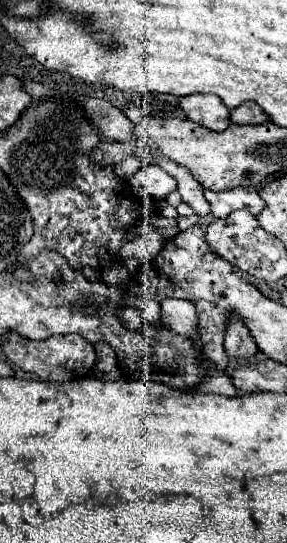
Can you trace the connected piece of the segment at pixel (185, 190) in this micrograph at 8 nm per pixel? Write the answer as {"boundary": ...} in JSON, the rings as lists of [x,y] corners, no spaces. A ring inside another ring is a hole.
{"boundary":[[[155,157],[155,159],[157,159],[157,165],[161,165],[169,175],[173,175],[177,179],[177,189],[179,189],[179,195],[183,197],[183,201],[189,203],[199,217],[209,215],[211,207],[203,199],[203,187],[193,179],[193,175],[189,171],[185,171],[185,167],[179,167],[179,163],[169,161],[167,157]]]}

